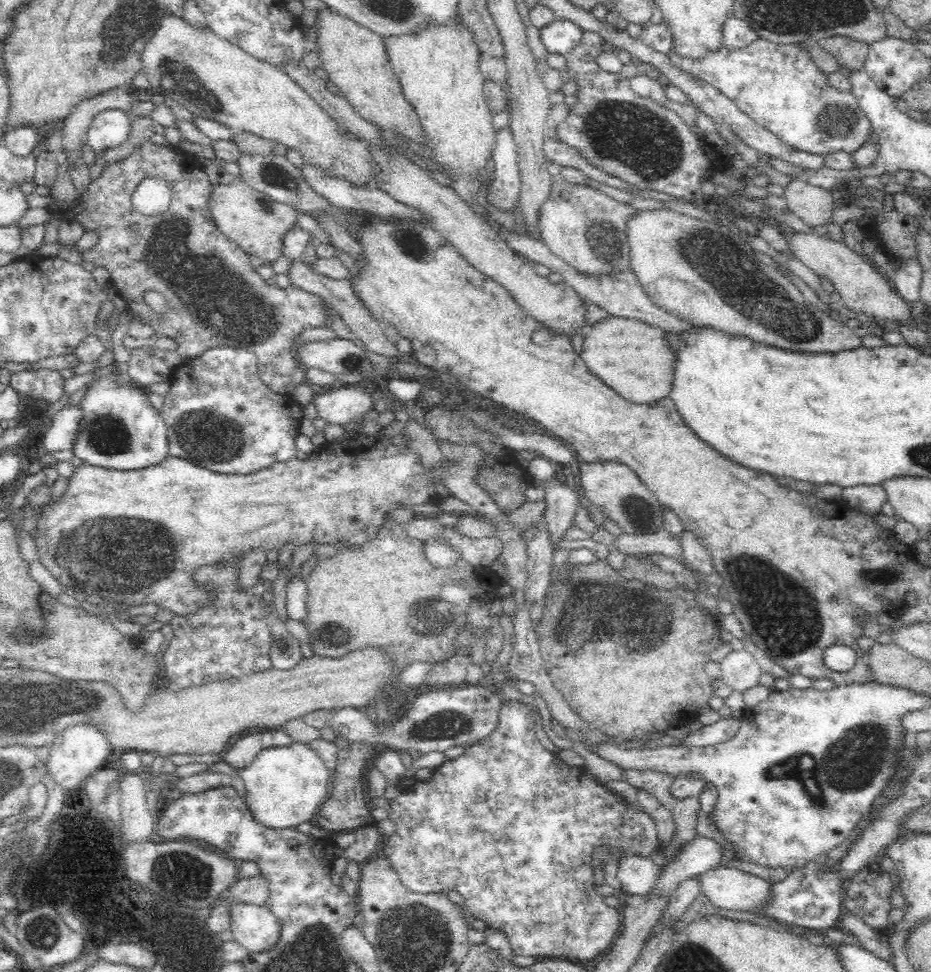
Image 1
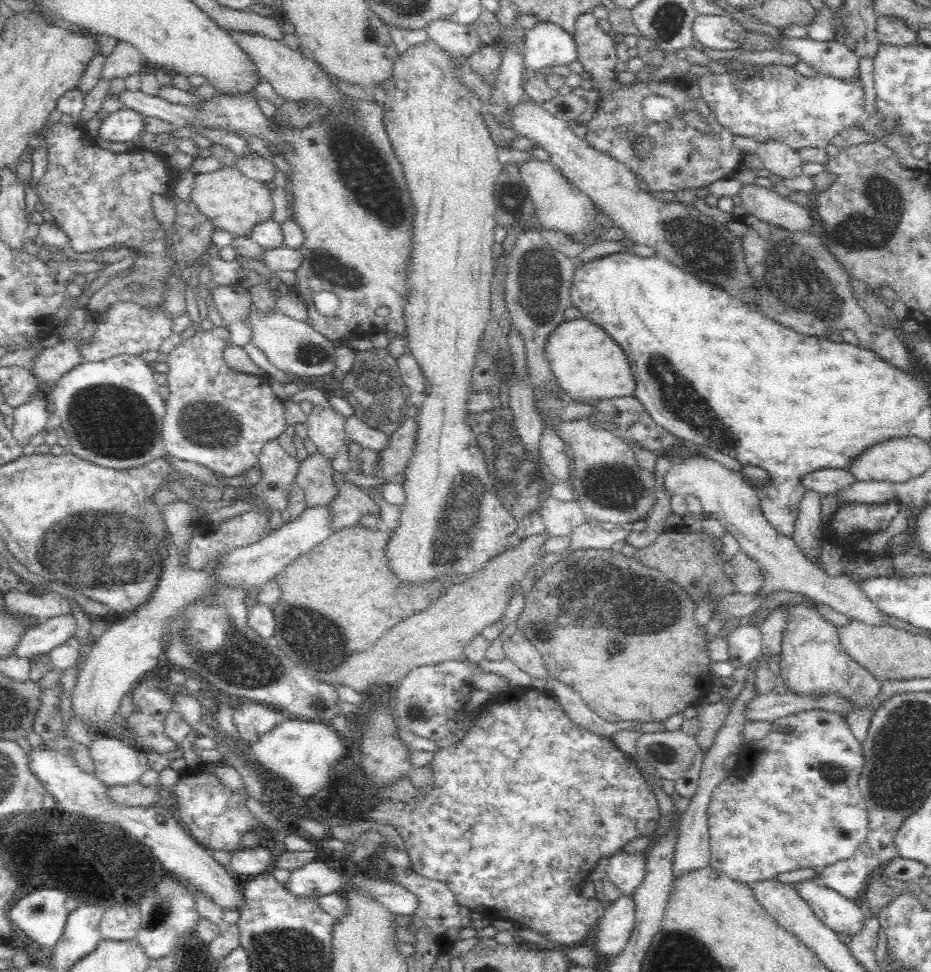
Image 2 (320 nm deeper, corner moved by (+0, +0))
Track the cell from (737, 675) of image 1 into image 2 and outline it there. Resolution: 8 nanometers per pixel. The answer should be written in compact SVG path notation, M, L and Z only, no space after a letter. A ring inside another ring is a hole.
M739 625L726 639L729 648L727 661L734 668L749 666L760 655L762 637L758 625Z

